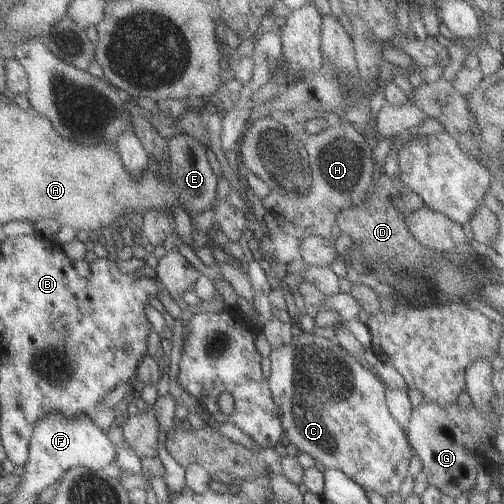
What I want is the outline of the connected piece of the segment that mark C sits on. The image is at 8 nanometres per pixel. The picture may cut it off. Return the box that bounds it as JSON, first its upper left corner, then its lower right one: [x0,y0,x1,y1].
[267,332,412,498]

